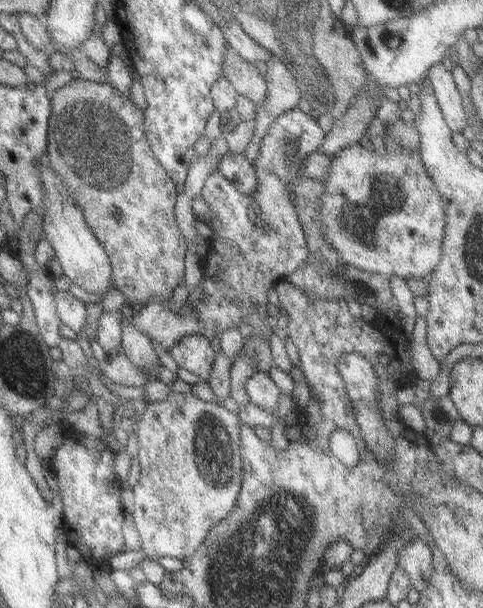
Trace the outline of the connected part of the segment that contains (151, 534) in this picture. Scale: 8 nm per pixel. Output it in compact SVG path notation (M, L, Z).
M178 392L169 393L167 398L161 401L148 403L145 412L140 415L137 423L138 429L136 432L137 444L139 452L137 460L139 460L140 478L135 486L132 487L134 494L132 520L135 523L135 528L139 533L139 541L141 541L140 555L146 559L159 562L161 559L177 558L183 561L187 557L192 556L195 550L204 542L205 537L213 526L227 518L233 507L235 507L237 497L242 487L242 458L240 457L240 427L238 414L226 409L223 405L217 402L205 402L197 398L193 393L179 394Z

